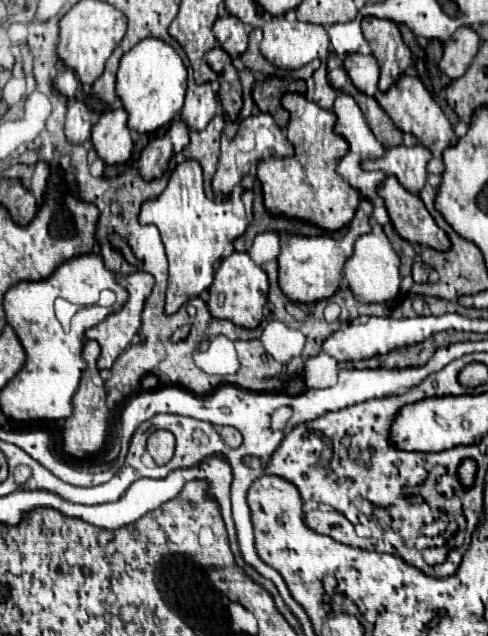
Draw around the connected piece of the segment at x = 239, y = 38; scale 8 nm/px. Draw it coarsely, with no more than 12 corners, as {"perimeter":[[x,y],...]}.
{"perimeter":[[220,17],[214,35],[220,47],[240,57],[248,31],[238,17]]}

